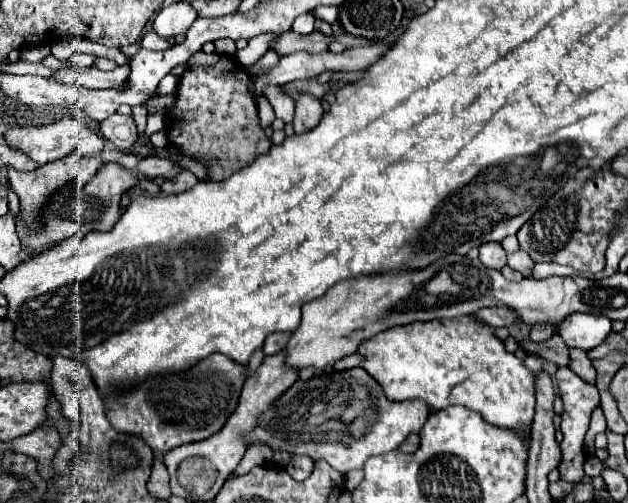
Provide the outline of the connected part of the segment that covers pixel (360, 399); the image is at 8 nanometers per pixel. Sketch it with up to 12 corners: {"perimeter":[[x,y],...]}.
{"perimeter":[[364,368],[296,380],[246,446],[344,472],[396,450],[430,412]]}

